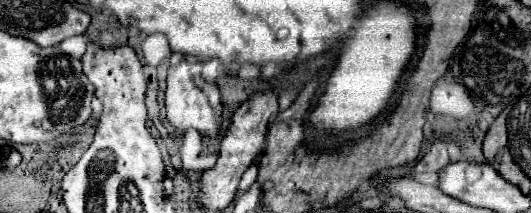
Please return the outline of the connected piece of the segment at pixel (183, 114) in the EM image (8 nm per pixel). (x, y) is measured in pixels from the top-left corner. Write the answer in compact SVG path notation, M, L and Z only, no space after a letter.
M182 56L182 60L174 68L170 68L166 88L166 118L176 128L178 136L184 136L186 130L194 128L202 136L216 140L222 130L220 90L216 84L206 84L200 76L200 70L202 70L200 60L188 60L188 56Z

